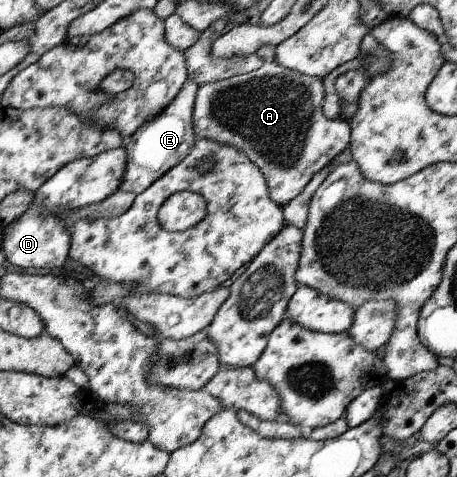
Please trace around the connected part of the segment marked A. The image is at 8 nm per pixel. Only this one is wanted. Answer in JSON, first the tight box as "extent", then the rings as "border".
{"extent":[193,60,352,208],"border":[[[274,60],[266,61],[259,69],[215,83],[207,83],[198,89],[193,112],[196,137],[215,141],[219,145],[229,145],[246,153],[267,179],[271,199],[283,208],[308,187],[313,176],[323,171],[351,144],[352,129],[349,121],[329,118],[324,113],[324,101],[323,79],[285,68]]]}

